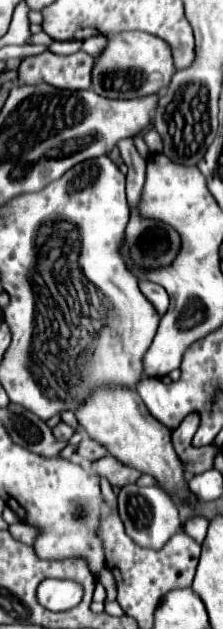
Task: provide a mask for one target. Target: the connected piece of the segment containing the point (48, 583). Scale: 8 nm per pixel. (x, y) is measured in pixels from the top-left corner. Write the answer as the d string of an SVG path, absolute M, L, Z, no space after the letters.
M47 578L41 582L37 589L39 603L51 611L63 611L71 609L81 601L83 595L82 586L71 580Z

